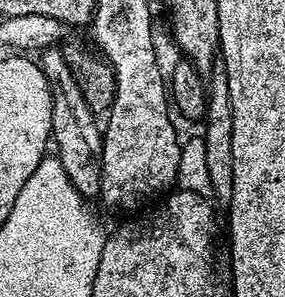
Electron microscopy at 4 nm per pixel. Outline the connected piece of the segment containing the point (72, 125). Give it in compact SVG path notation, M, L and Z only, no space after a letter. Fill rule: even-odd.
M48 49L39 56L38 62L40 68L44 70L44 76L48 79L48 84L52 90L52 134L51 142L56 143L55 154L60 160L62 169L66 169L66 177L70 177L70 181L78 189L78 193L85 197L99 196L100 186L102 185L102 177L104 170L102 169L102 149L104 148L104 137L102 134L101 124L96 124L98 119L97 112L90 109L90 105L86 105L86 97L82 97L82 89L78 89L78 81L74 81L74 73L70 73L70 65L66 65L64 60L64 52L60 49Z

